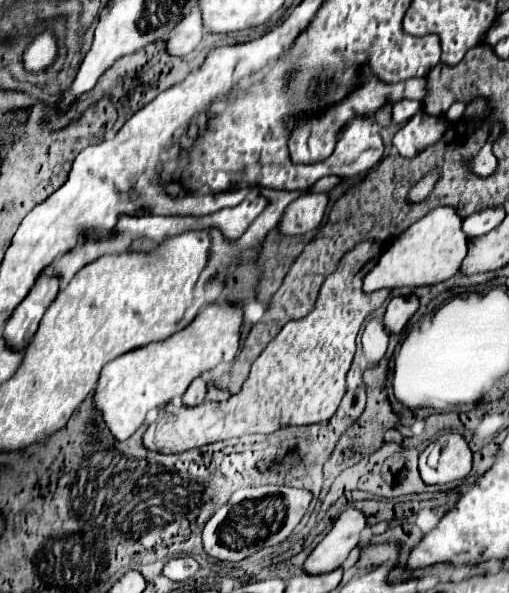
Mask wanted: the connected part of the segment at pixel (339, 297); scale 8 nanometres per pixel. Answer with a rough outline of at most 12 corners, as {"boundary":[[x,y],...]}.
{"boundary":[[361,241],[239,393],[165,405],[149,451],[311,425],[345,397],[355,337],[391,293]]}

